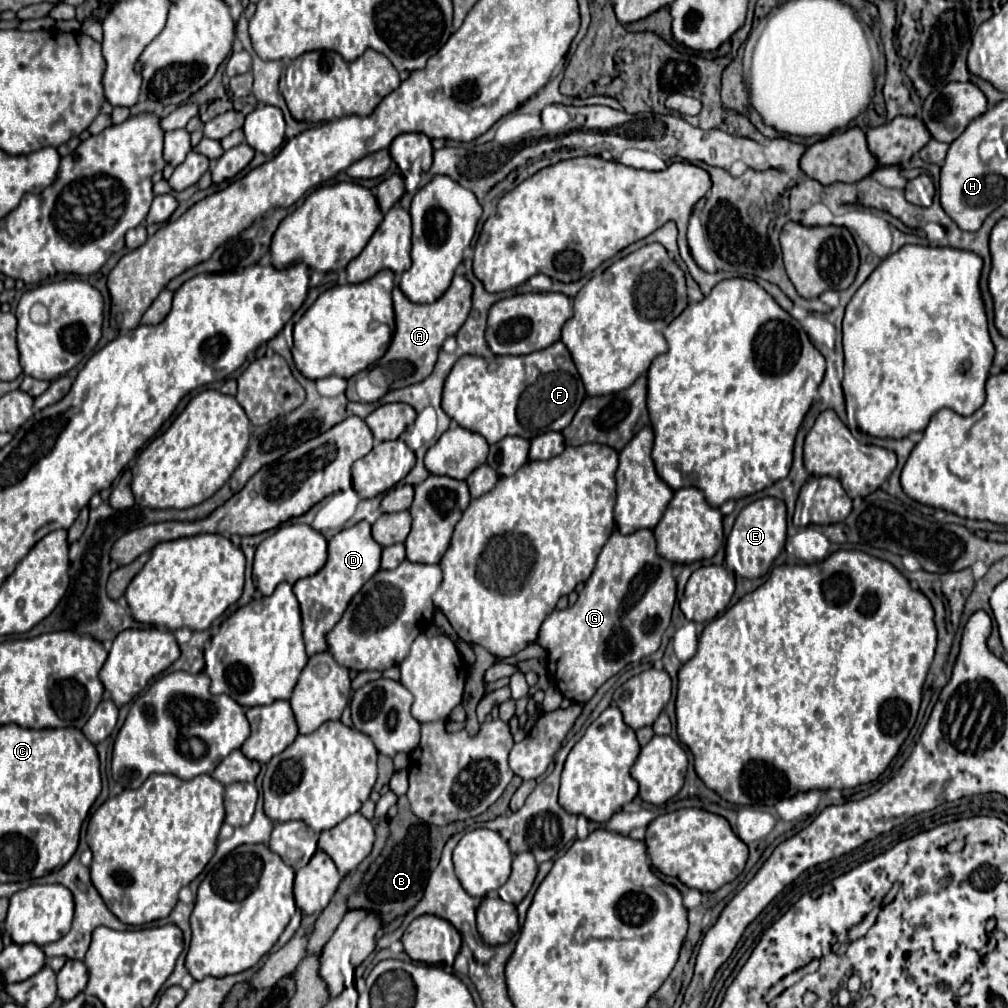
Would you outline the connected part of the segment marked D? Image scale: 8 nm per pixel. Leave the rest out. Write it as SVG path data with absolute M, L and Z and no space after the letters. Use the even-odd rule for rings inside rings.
M365 520L335 534L329 540L327 554L329 556L327 556L325 566L315 576L301 578L293 584L293 592L301 604L303 639L309 656L327 650L325 634L339 622L351 598L379 570L379 562L381 562L381 546L373 540L371 524Z

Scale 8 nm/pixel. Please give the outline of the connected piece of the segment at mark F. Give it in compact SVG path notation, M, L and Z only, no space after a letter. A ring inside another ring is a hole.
M563 342L529 356L495 356L493 362L481 356L461 356L449 372L441 406L461 428L481 434L489 444L505 436L535 438L539 432L561 432L573 420L585 398L579 372Z

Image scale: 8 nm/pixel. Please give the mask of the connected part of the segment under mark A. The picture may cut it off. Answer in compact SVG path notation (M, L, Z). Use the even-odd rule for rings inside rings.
M455 276L449 290L433 304L413 304L405 298L405 294L395 286L393 290L393 308L395 308L395 334L391 340L389 350L381 360L377 360L377 366L383 370L389 388L399 390L411 384L423 382L435 366L437 354L445 342L447 336L455 336L457 330L463 326L463 322L469 316L471 310L471 292L473 286L467 282L465 276Z

